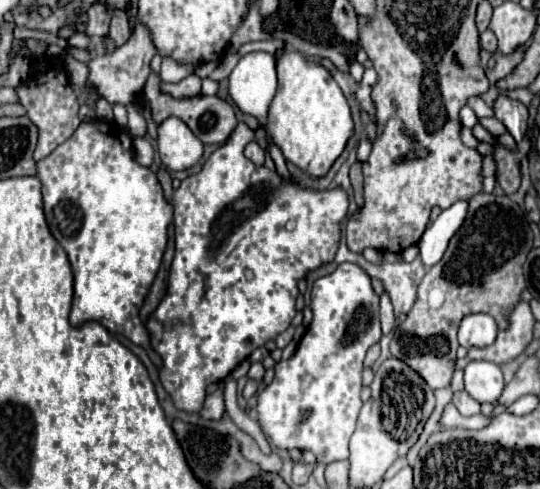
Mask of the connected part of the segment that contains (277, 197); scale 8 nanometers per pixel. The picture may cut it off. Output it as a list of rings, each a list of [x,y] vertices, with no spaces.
[[[238,123],[236,129],[232,131],[232,135],[228,137],[228,141],[224,145],[220,145],[202,165],[200,173],[190,175],[188,179],[184,179],[180,183],[180,187],[174,191],[172,195],[172,205],[174,205],[174,235],[176,235],[176,255],[170,267],[170,275],[168,275],[168,289],[166,295],[162,297],[162,301],[158,303],[156,311],[148,317],[146,321],[146,331],[150,335],[150,347],[162,357],[162,367],[158,369],[158,377],[160,383],[164,387],[164,391],[172,397],[176,409],[180,411],[188,411],[188,413],[196,413],[200,411],[202,403],[204,403],[204,393],[206,387],[222,381],[230,375],[230,371],[242,363],[244,359],[250,357],[250,353],[258,347],[262,347],[266,341],[276,339],[278,333],[282,333],[292,317],[296,315],[296,297],[298,297],[298,287],[296,283],[306,277],[306,273],[310,269],[320,267],[322,263],[328,263],[334,259],[334,253],[338,249],[338,241],[340,241],[340,221],[348,215],[348,197],[342,189],[332,189],[332,191],[310,191],[310,189],[302,189],[298,187],[294,181],[284,181],[278,173],[272,173],[264,167],[256,167],[254,163],[250,163],[250,159],[244,157],[244,145],[248,145],[250,141],[254,141],[254,131],[246,125],[246,123]]]

